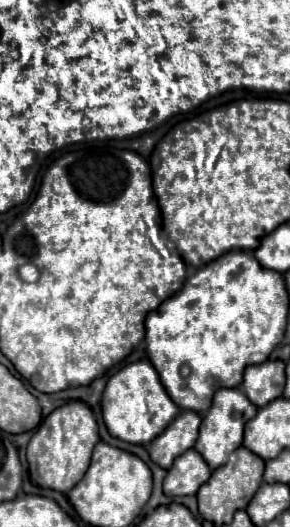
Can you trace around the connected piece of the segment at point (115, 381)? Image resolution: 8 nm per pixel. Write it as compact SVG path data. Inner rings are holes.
M139 360L113 374L105 386L101 408L109 434L129 444L149 444L179 414L179 408L173 404L173 400L169 400L169 394L165 392L149 360Z

